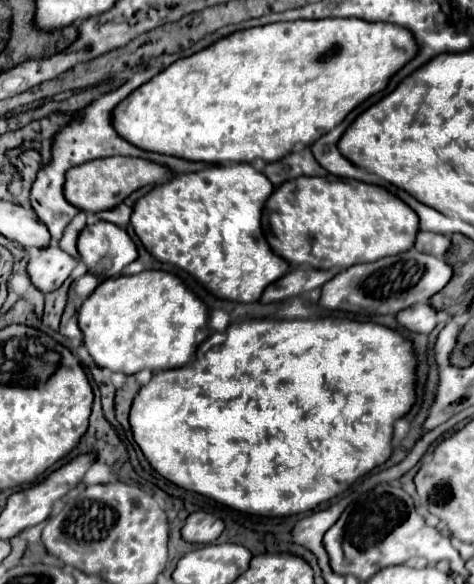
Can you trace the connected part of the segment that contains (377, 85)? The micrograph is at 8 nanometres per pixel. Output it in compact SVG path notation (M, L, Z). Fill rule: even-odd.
M326 18L326 20L296 20L296 22L276 22L266 24L250 30L234 32L216 44L188 56L182 60L176 60L166 70L162 70L158 76L154 76L150 82L146 82L142 88L134 90L130 98L120 102L114 110L114 128L122 138L130 138L130 142L138 148L160 152L160 154L172 154L188 160L204 160L204 162L252 162L254 158L262 158L266 162L276 162L278 158L284 158L294 146L298 144L312 144L322 134L330 132L334 126L338 126L358 104L362 104L366 98L382 92L390 78L408 64L418 54L418 44L410 30L388 24L388 22L362 22L360 18Z

